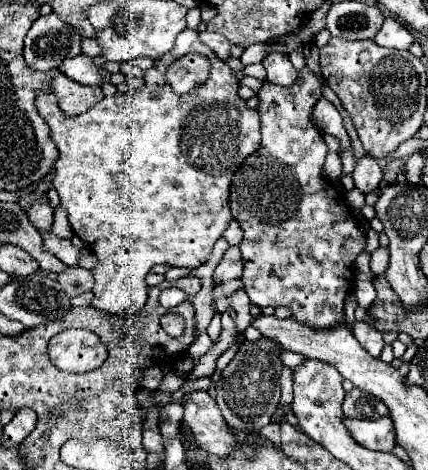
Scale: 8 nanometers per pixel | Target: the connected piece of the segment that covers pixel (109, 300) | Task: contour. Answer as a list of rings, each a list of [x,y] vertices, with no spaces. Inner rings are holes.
[[[185,28],[177,36],[173,50],[169,50],[169,52],[165,52],[165,56],[159,56],[157,60],[153,60],[153,68],[145,70],[145,76],[143,78],[145,78],[145,86],[143,88],[137,88],[137,90],[133,90],[129,94],[117,92],[115,96],[105,96],[101,102],[97,102],[93,108],[89,108],[87,112],[83,112],[79,116],[65,116],[59,110],[57,98],[51,92],[43,92],[43,94],[37,96],[37,110],[45,118],[45,122],[49,124],[53,142],[59,148],[59,160],[55,162],[55,180],[53,180],[53,186],[59,192],[61,204],[65,206],[65,210],[69,214],[69,222],[71,222],[73,232],[87,244],[87,248],[97,258],[97,264],[91,270],[93,272],[93,278],[95,278],[95,286],[93,286],[95,298],[93,298],[91,306],[93,308],[99,308],[103,312],[109,312],[109,314],[117,314],[119,318],[133,316],[135,312],[139,312],[145,306],[145,300],[147,300],[147,282],[145,282],[145,276],[149,274],[149,270],[155,264],[171,264],[171,266],[179,266],[179,268],[197,268],[197,266],[201,266],[201,264],[207,262],[207,258],[209,258],[209,254],[213,250],[213,244],[223,236],[225,228],[233,220],[231,210],[229,210],[229,188],[231,188],[231,180],[233,180],[235,168],[247,156],[255,154],[259,150],[259,146],[261,146],[261,132],[259,132],[259,128],[261,128],[261,116],[259,116],[259,112],[253,110],[253,108],[249,108],[245,104],[245,100],[237,94],[237,90],[239,90],[239,78],[235,76],[235,72],[223,60],[217,60],[217,54],[209,46],[205,46],[199,40],[199,32],[197,30]],[[191,52],[193,54],[199,54],[199,56],[205,56],[211,62],[209,78],[207,78],[207,82],[203,86],[199,86],[199,88],[195,88],[195,90],[191,90],[187,94],[177,94],[169,86],[169,82],[165,78],[165,70],[175,60],[179,60],[181,56],[191,54]]]

